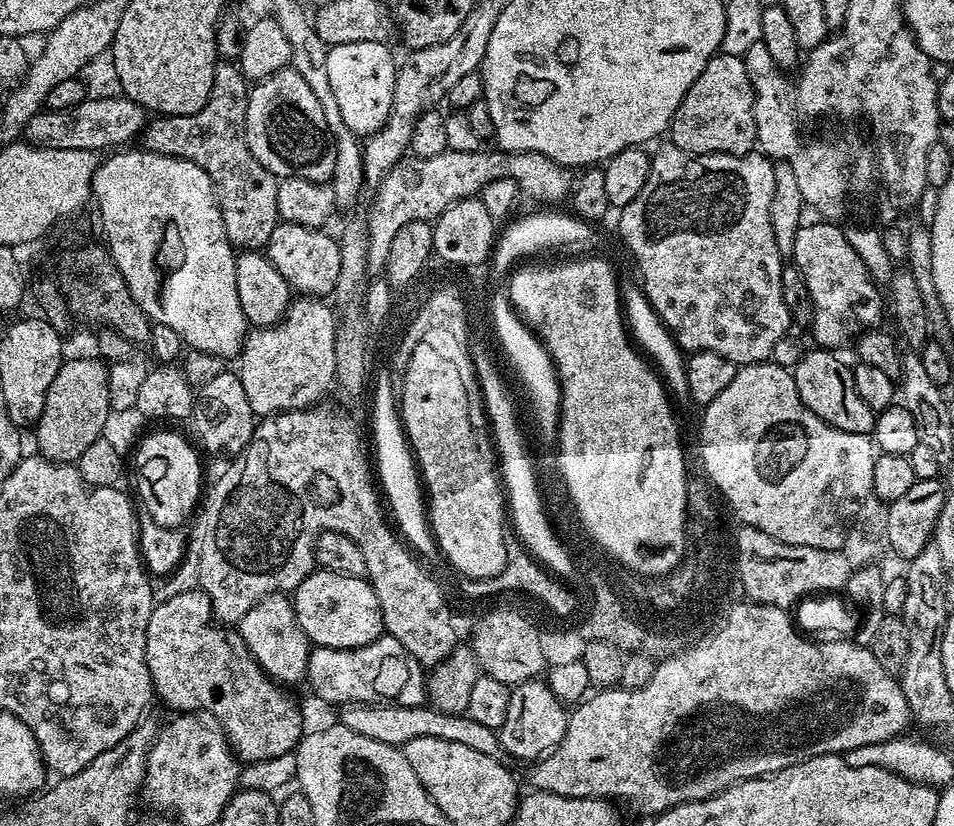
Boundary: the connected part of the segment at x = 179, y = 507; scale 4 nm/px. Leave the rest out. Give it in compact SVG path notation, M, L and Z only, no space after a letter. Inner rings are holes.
M156 432L152 440L137 447L136 488L140 491L143 511L158 522L158 526L180 528L192 512L192 503L200 496L200 460L192 456L192 448L176 432Z

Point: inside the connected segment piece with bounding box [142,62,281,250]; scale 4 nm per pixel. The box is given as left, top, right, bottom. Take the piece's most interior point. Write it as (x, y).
(213, 138)

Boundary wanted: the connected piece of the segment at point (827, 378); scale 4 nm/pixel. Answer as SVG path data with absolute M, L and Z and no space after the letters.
M815 351L806 353L797 362L796 368L794 367L798 394L802 398L802 402L814 414L818 414L818 418L822 418L827 424L838 430L846 430L850 434L869 435L876 424L876 413L870 410L870 406L866 406L866 402L862 402L862 398L858 398L852 368L844 365L836 357L839 355L833 354L831 351Z

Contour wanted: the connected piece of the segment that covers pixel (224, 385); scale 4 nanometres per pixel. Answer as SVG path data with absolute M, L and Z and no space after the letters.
M225 370L195 393L190 424L196 427L201 446L216 456L239 456L256 435L257 423L258 417L252 411L250 398L246 398L246 390L242 390L242 382L235 371Z

